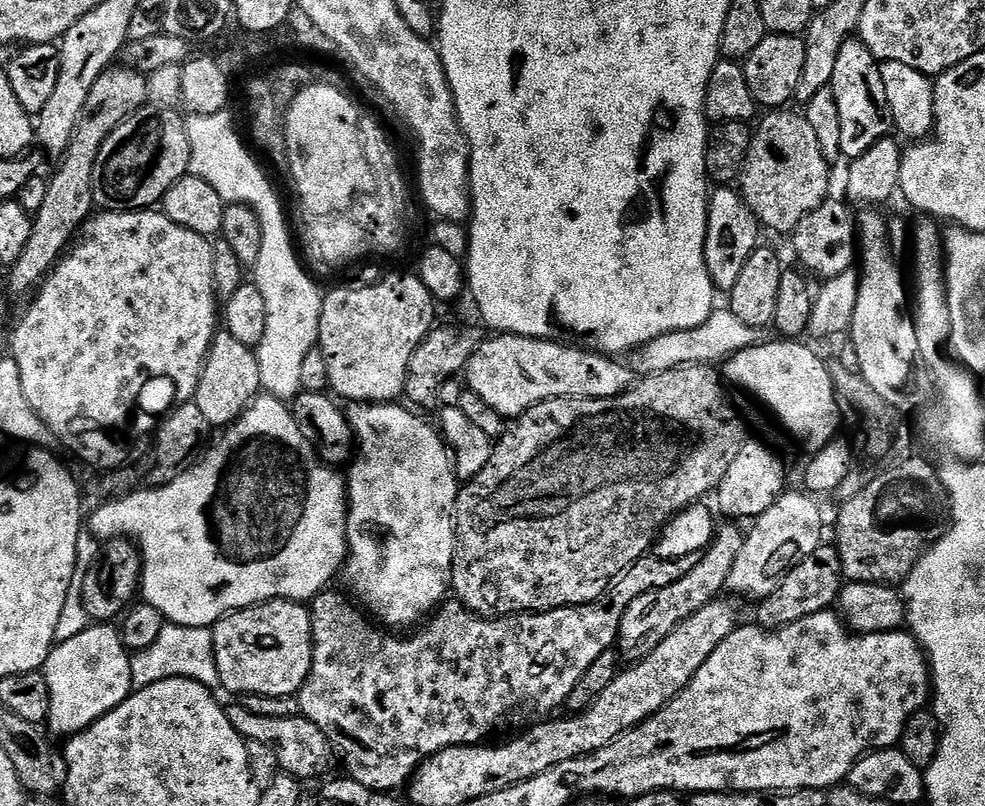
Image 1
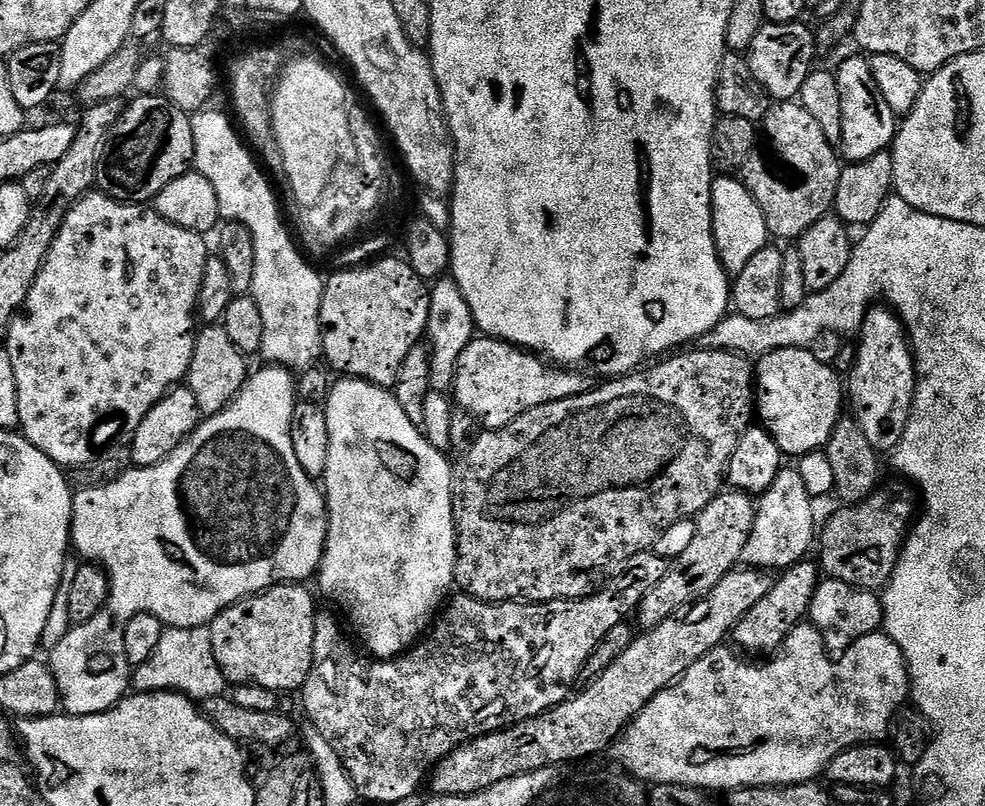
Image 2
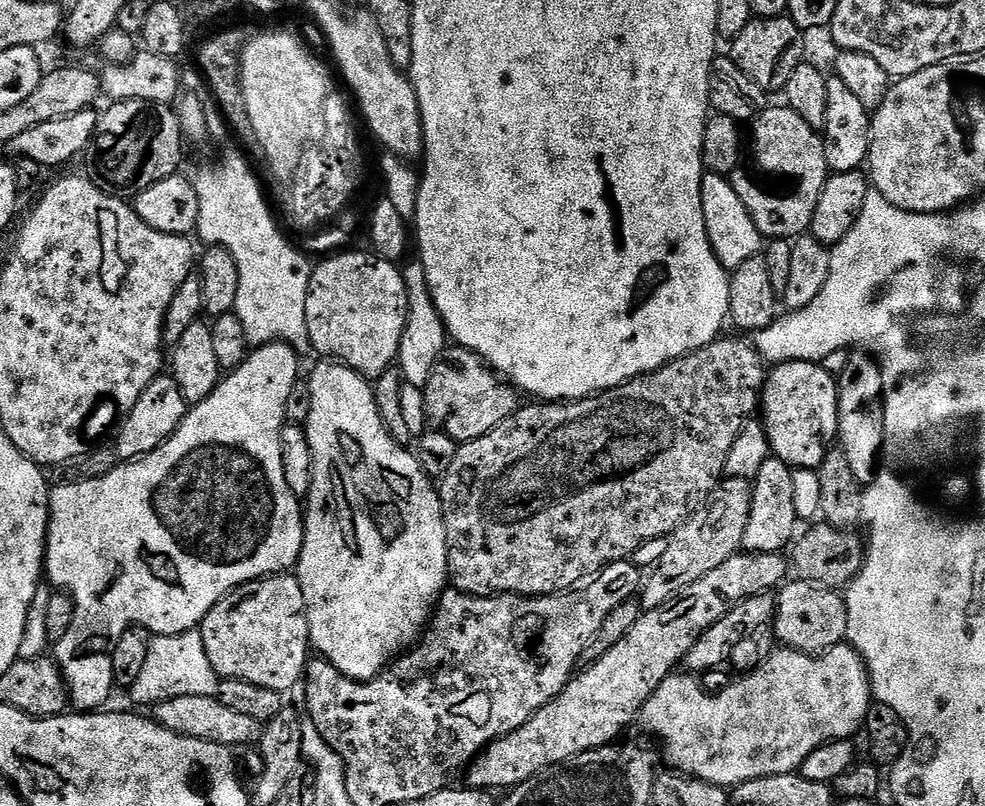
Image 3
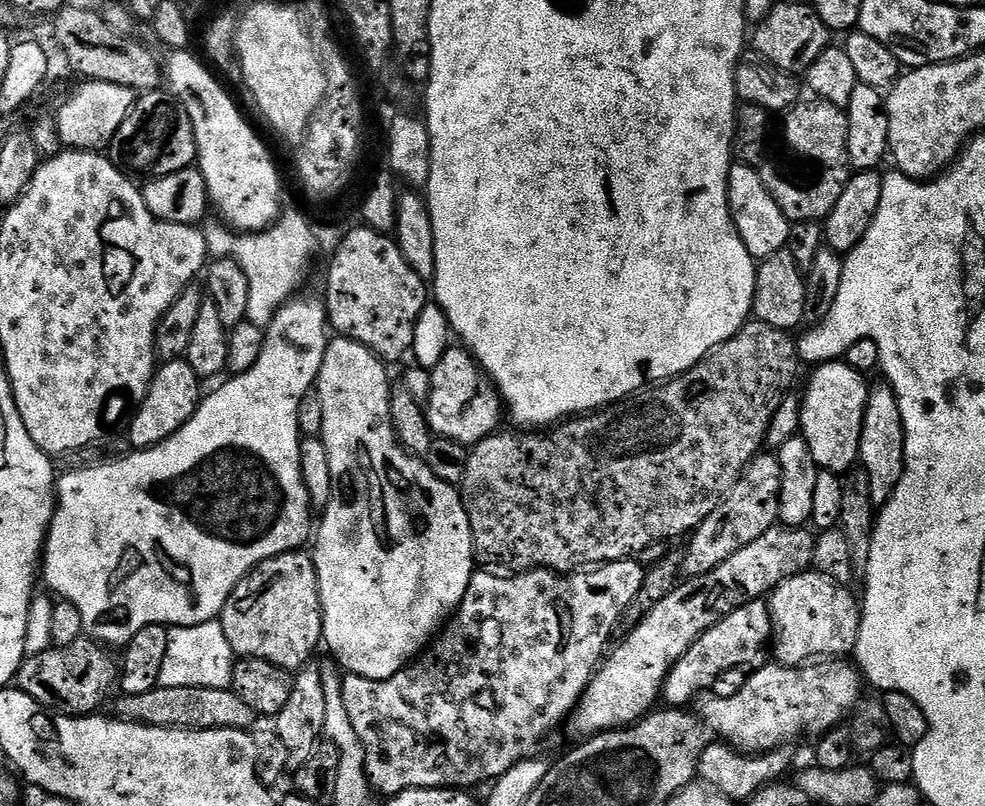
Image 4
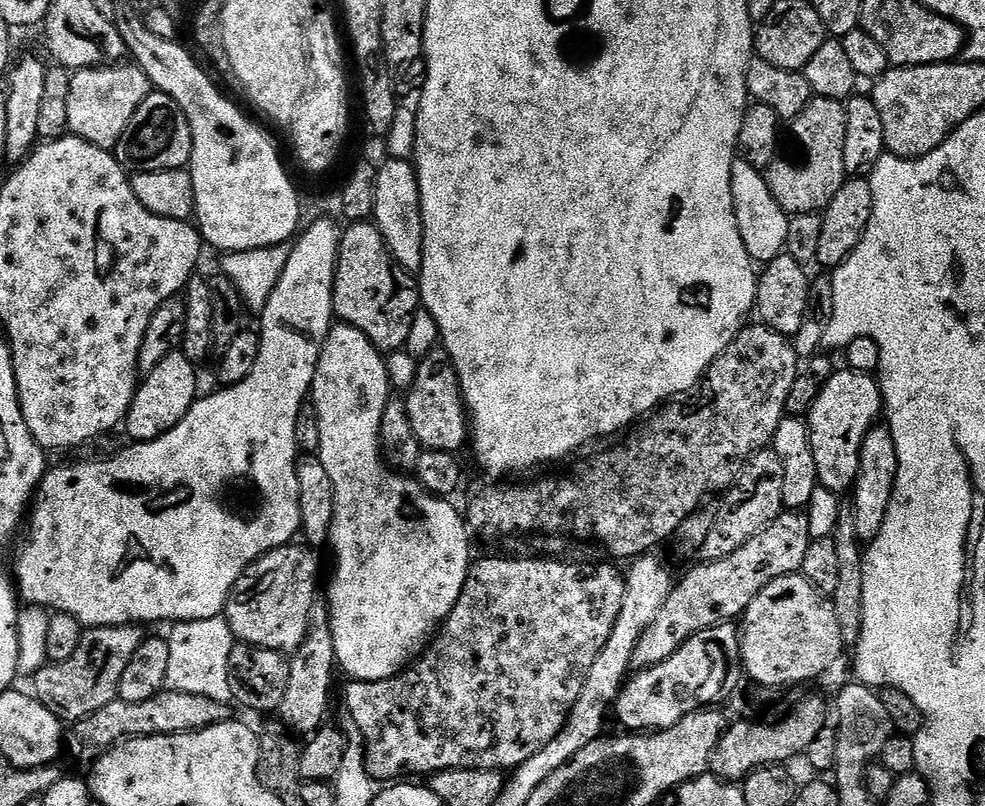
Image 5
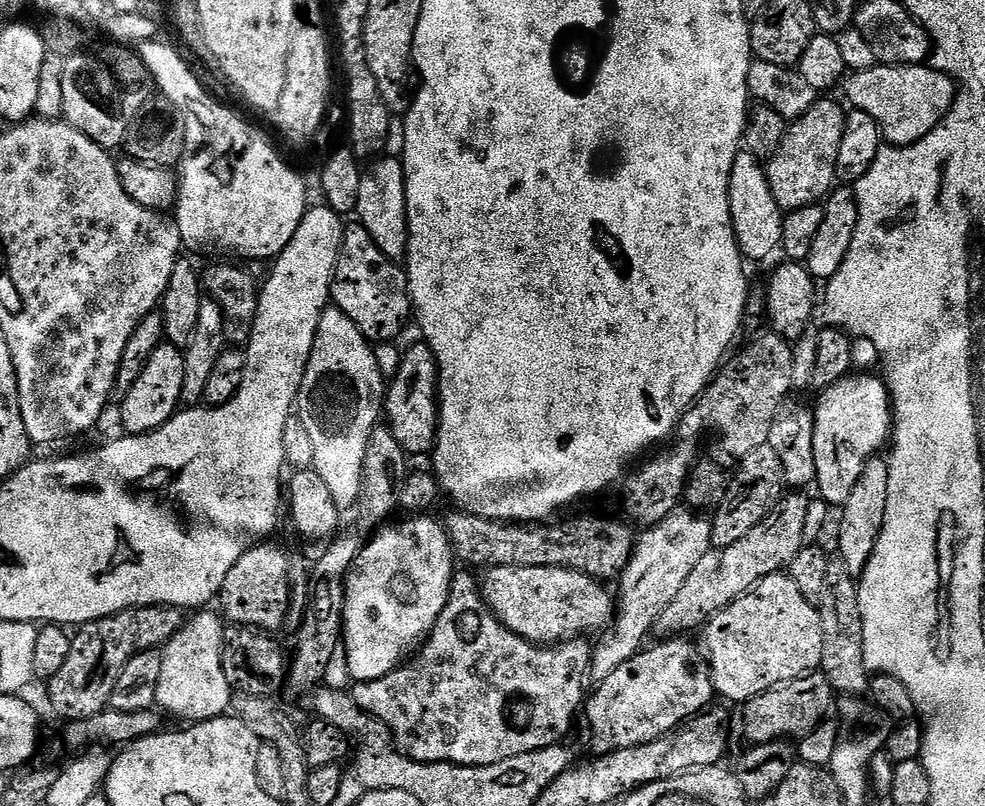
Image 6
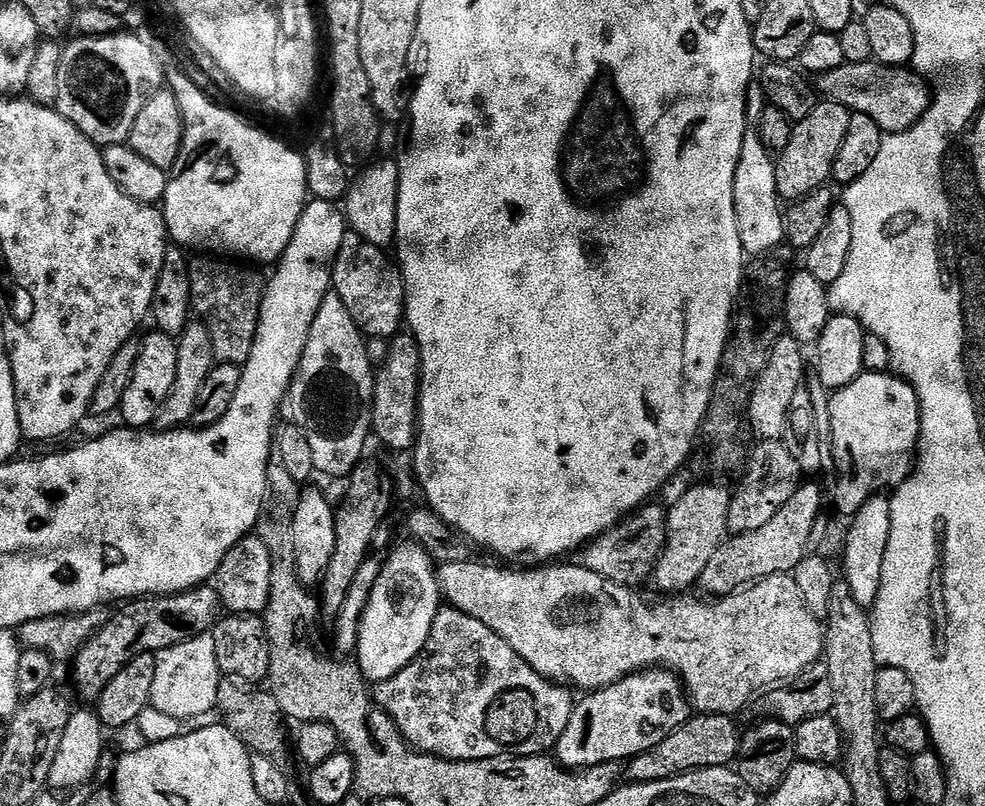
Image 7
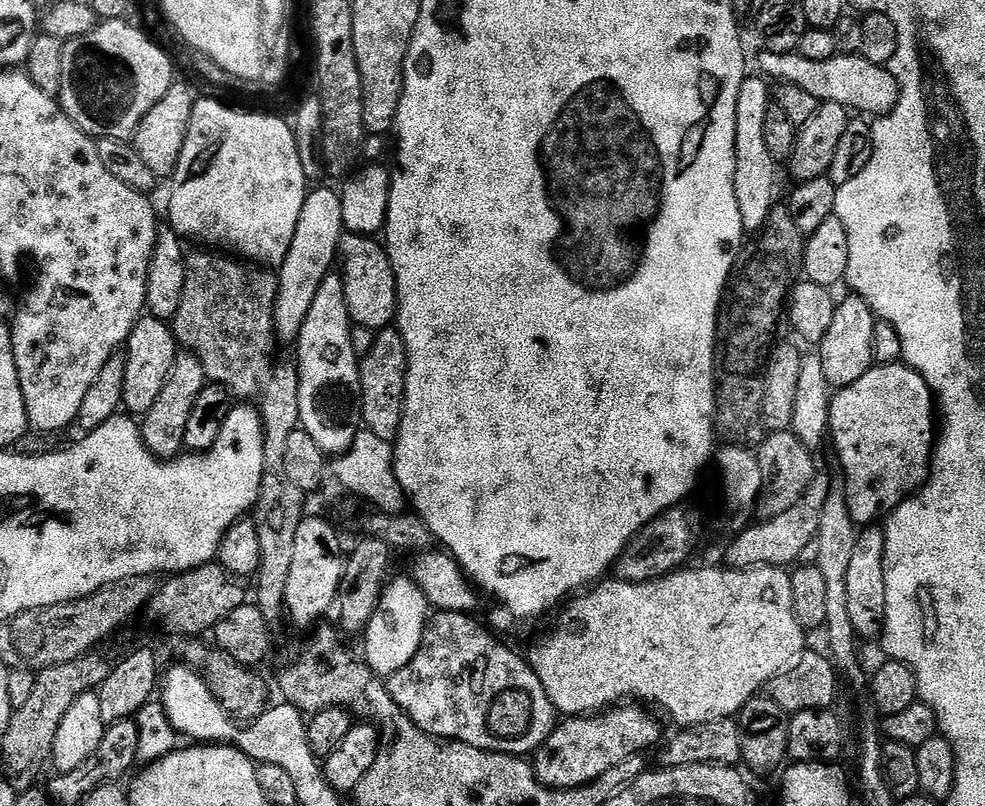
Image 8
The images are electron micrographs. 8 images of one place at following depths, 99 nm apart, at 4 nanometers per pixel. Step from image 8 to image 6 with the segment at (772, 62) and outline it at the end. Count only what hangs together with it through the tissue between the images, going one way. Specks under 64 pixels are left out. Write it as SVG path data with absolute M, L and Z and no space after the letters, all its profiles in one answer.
M881 64L849 75L848 100L855 111L870 114L878 122L881 137L889 145L906 148L926 138L956 101L958 85L951 76L924 64Z

